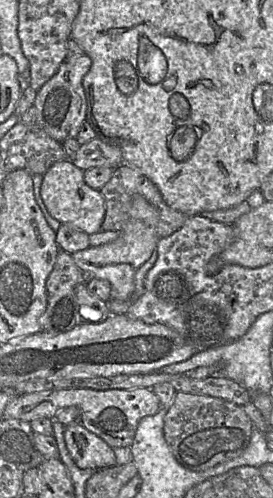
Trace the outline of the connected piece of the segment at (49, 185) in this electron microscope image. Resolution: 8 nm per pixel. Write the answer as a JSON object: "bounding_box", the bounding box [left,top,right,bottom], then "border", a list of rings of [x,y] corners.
{"bounding_box":[41,159,105,235],"border":[[[69,159],[54,163],[43,175],[41,197],[50,215],[61,224],[70,223],[88,235],[100,232],[105,217],[105,199],[99,190],[89,187],[84,180],[84,171]]]}

